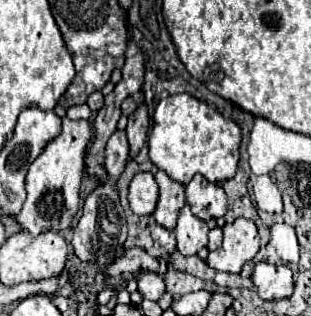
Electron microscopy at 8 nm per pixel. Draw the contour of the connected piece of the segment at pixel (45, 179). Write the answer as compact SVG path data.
M63 118L63 130L61 134L45 148L45 152L31 164L27 178L25 178L25 190L27 200L23 204L21 214L17 216L17 222L23 230L31 234L41 232L61 232L67 230L71 220L77 214L79 208L79 186L83 178L83 156L87 152L87 146L91 142L91 126L87 120L69 120Z

